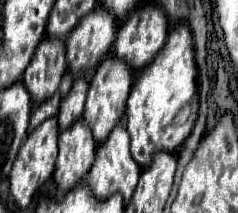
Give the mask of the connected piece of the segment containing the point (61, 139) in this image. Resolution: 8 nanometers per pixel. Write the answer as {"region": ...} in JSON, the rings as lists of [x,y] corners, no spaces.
{"region":[[[78,118],[68,130],[58,136],[58,160],[54,180],[62,190],[70,190],[74,184],[86,178],[96,152],[90,126],[84,118]]]}

